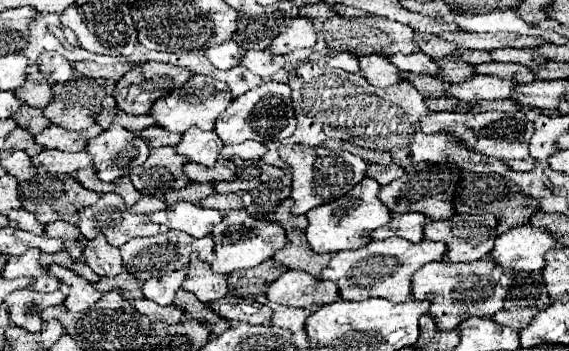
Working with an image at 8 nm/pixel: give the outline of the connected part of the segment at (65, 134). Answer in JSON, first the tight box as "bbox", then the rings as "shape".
{"bbox":[34,125,88,151],"shape":[[[56,125],[46,127],[42,133],[34,135],[34,141],[42,145],[44,149],[58,149],[58,151],[82,151],[88,135],[82,133],[72,133],[66,129],[60,129]]]}

